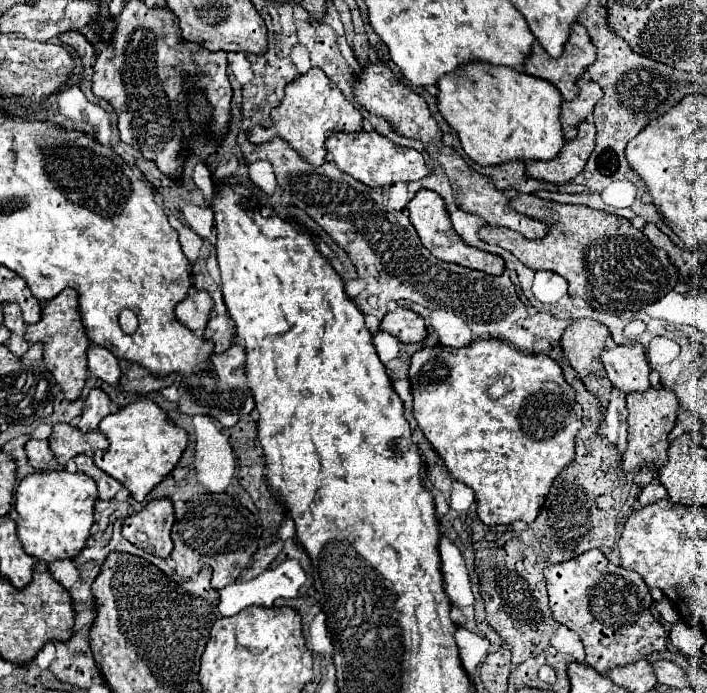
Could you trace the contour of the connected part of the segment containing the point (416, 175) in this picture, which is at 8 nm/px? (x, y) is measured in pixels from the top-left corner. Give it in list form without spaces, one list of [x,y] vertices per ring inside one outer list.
[[[361,130],[355,134],[347,134],[347,132],[331,134],[325,142],[325,148],[329,152],[329,158],[333,160],[333,164],[339,170],[353,176],[355,180],[361,180],[363,184],[367,184],[371,188],[391,186],[395,182],[415,182],[429,174],[429,166],[425,164],[423,156],[417,150],[395,146],[393,142],[389,142],[385,136],[377,134],[375,130],[373,132]]]

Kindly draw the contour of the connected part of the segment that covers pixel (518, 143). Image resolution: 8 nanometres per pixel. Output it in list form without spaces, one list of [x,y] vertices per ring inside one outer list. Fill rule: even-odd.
[[[469,62],[437,82],[437,106],[457,132],[465,154],[481,164],[495,166],[509,160],[549,160],[565,144],[561,132],[561,92],[547,80],[487,62]]]

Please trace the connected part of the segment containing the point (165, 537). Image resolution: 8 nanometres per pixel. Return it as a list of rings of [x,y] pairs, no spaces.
[[[153,500],[141,512],[127,516],[123,522],[123,536],[137,548],[155,554],[159,558],[169,558],[173,550],[171,526],[173,526],[173,502]]]

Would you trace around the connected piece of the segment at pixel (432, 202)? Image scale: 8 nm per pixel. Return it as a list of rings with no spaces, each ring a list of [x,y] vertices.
[[[419,190],[415,194],[415,198],[407,204],[409,212],[411,212],[411,224],[415,226],[423,246],[433,254],[437,256],[439,260],[445,260],[445,262],[453,262],[453,264],[459,264],[459,266],[465,266],[465,268],[473,268],[473,270],[481,270],[481,272],[487,272],[487,274],[493,274],[493,276],[499,276],[503,270],[505,270],[505,262],[501,256],[493,256],[489,252],[483,252],[479,248],[473,248],[473,246],[467,246],[463,242],[463,238],[457,236],[457,232],[453,230],[453,224],[451,224],[451,218],[449,218],[449,212],[447,212],[447,206],[443,202],[443,198],[437,194],[437,192],[431,192],[431,190]]]

